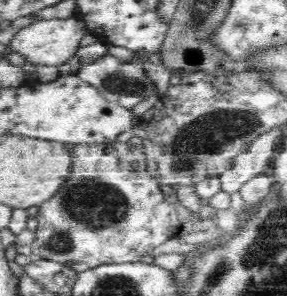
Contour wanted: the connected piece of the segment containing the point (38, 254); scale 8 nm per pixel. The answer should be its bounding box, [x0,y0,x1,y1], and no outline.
[29,140,179,272]

